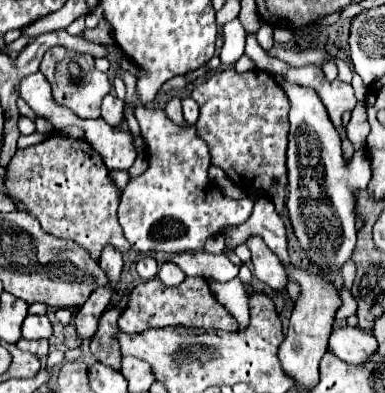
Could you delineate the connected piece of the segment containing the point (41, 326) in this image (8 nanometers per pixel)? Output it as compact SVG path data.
M27 316L23 322L23 338L27 340L41 340L53 334L53 326L47 316Z

